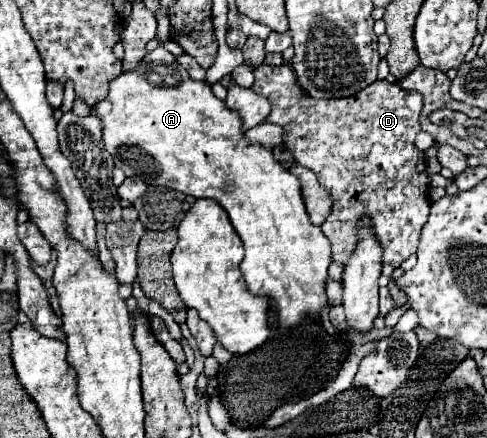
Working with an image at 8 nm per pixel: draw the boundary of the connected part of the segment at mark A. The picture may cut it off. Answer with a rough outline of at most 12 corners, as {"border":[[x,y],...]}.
{"border":[[159,46],[91,112],[125,176],[223,206],[281,330],[327,306],[299,178]]}

